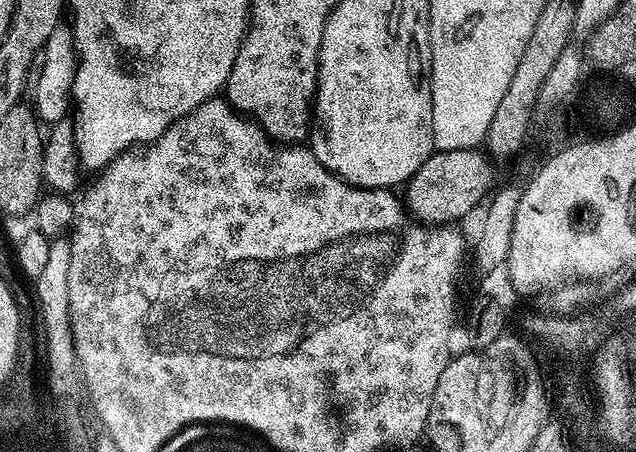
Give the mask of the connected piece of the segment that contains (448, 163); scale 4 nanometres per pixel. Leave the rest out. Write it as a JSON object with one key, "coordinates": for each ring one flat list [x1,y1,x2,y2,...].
{"coordinates":[[476,148,440,150,431,154,429,160,425,160,425,164,421,164,410,182,406,183,406,209,425,224,449,224,455,220,453,218,465,217,474,208,475,202,482,203,489,194,487,185,491,182,491,166,487,163,488,155,483,155,483,152]]}

